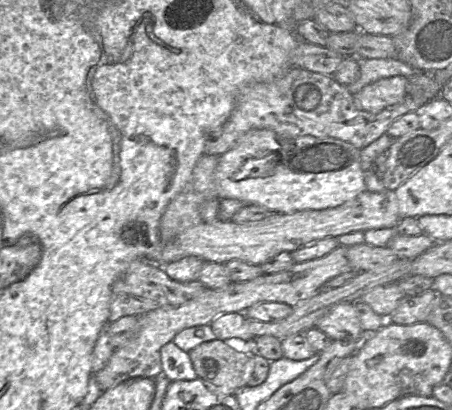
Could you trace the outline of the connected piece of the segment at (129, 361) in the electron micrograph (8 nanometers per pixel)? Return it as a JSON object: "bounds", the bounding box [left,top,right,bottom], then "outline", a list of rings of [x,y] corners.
{"bounds":[94,245,352,391],"outline":[[[339,245],[327,255],[295,263],[282,272],[262,274],[249,281],[232,282],[221,289],[207,288],[183,305],[148,311],[140,316],[136,335],[125,345],[115,349],[106,365],[94,374],[97,383],[102,391],[106,391],[131,378],[154,379],[162,374],[161,348],[171,342],[181,330],[210,324],[217,316],[224,313],[244,313],[249,307],[261,302],[279,302],[295,307],[323,289],[330,279],[352,270],[347,258],[347,247]]]}

